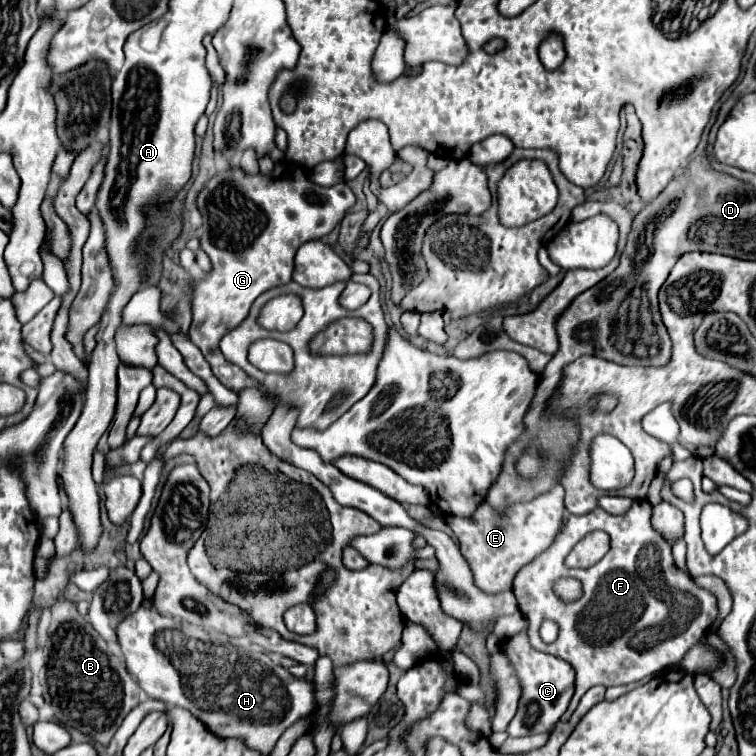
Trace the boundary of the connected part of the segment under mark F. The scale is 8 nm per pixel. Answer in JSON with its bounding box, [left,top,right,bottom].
[514,502,718,722]

